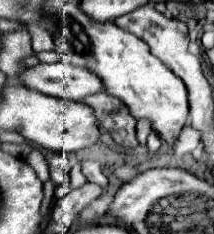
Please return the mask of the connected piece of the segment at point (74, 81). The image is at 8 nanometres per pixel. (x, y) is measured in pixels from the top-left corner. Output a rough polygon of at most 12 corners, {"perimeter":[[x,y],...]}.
{"perimeter":[[65,60],[27,68],[21,82],[79,102],[105,88]]}

